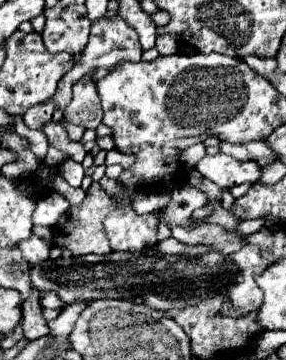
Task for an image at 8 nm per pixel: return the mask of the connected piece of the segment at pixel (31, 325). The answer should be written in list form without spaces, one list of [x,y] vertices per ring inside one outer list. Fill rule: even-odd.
[[[32,292],[30,298],[22,304],[22,310],[24,310],[24,322],[22,322],[22,328],[24,328],[24,336],[26,340],[38,340],[42,336],[48,336],[48,326],[46,326],[46,320],[42,316],[42,308],[40,308],[40,294]]]

